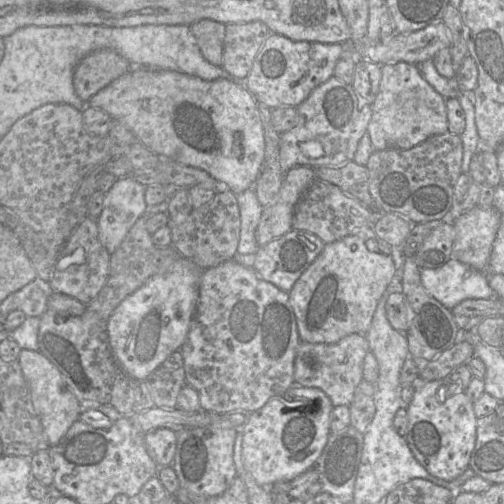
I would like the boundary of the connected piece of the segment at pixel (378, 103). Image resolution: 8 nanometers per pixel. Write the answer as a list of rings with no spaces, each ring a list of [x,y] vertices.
[[[415,64],[381,65],[379,91],[371,104],[371,111],[367,132],[375,150],[410,149],[434,135],[448,132],[446,98],[423,78]]]

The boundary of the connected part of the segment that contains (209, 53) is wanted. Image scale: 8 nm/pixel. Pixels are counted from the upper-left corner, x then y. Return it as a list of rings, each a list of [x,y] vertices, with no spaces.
[[[201,19],[190,28],[205,59],[215,66],[222,66],[226,24]]]

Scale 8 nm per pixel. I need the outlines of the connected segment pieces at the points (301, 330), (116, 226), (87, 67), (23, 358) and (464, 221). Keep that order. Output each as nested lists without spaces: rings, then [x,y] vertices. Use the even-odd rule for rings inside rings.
[[[365,225],[337,241],[326,243],[322,252],[289,291],[300,340],[333,344],[353,333],[366,334],[377,304],[396,272],[391,250],[392,246],[377,236],[373,225]]]
[[[125,176],[117,178],[105,194],[103,210],[97,218],[97,225],[99,240],[109,254],[116,251],[132,226],[145,213],[148,207],[145,201],[145,191],[145,185],[135,180],[133,176]]]
[[[100,49],[84,57],[74,70],[73,86],[84,102],[132,69],[131,63],[112,49]]]
[[[22,349],[18,362],[27,381],[34,409],[41,420],[50,446],[60,443],[73,423],[79,419],[81,403],[69,389],[61,371],[39,350]]]
[[[476,206],[453,220],[455,239],[451,259],[485,272],[488,268],[493,242],[501,222],[501,216],[493,206]]]

